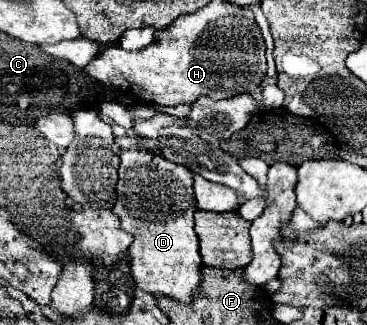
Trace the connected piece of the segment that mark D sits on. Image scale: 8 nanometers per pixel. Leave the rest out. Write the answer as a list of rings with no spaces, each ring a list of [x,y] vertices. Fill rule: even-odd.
[[[122,150],[120,160],[120,180],[116,184],[116,204],[112,212],[120,218],[120,226],[134,236],[134,246],[128,252],[132,278],[138,288],[152,296],[160,294],[170,300],[190,304],[202,282],[202,258],[198,252],[198,236],[194,232],[196,200],[192,190],[192,172],[162,156],[140,150]]]

